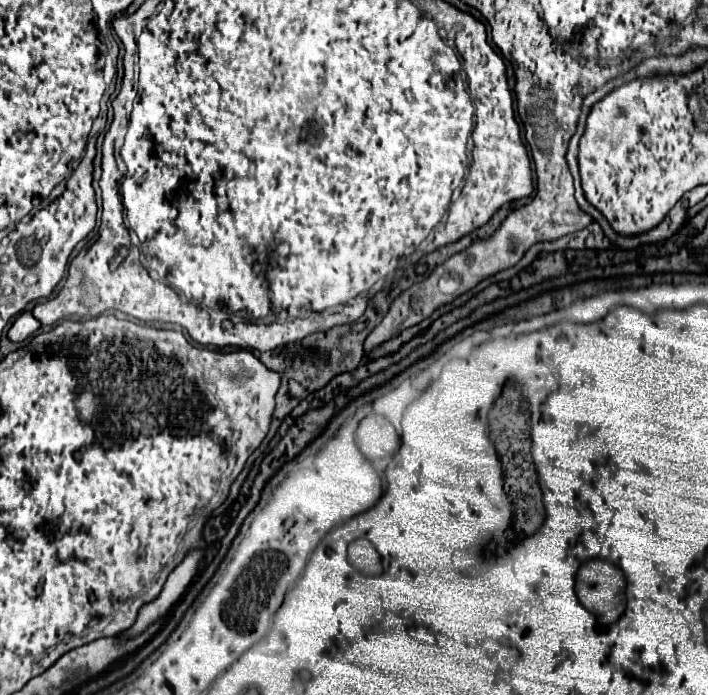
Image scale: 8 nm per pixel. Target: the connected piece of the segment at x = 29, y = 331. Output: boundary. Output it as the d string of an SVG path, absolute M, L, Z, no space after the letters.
M22 312L14 324L8 330L8 338L12 342L24 342L28 336L32 336L36 330L40 328L40 322L30 314L30 312Z

